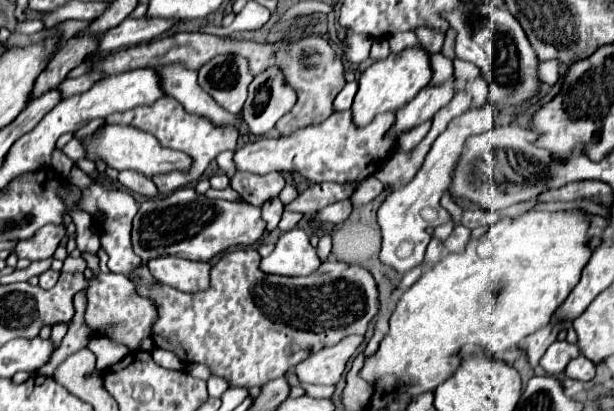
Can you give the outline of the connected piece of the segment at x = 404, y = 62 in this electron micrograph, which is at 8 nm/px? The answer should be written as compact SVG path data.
M405 49L401 53L393 53L383 61L375 61L359 79L359 91L355 95L351 115L353 125L365 127L373 121L375 115L387 111L399 111L405 107L423 87L427 87L431 79L429 69L429 53L425 49Z

